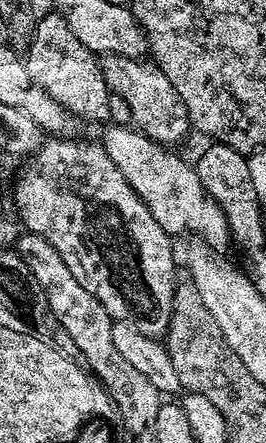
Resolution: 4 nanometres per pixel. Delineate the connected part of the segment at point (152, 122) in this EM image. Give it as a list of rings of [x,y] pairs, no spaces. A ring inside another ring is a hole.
[[[106,54],[100,59],[101,71],[110,91],[123,100],[127,100],[127,108],[131,108],[131,116],[136,129],[142,134],[162,144],[173,144],[185,133],[190,133],[189,117],[175,92],[171,88],[171,80],[163,76],[163,72],[152,61],[128,58],[121,54]]]

